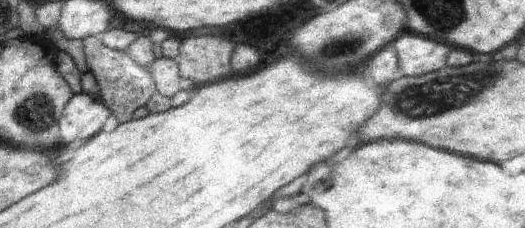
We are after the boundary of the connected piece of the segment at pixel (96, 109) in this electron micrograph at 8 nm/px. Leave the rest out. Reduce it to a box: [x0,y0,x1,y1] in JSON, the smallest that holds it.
[59,92,111,143]

